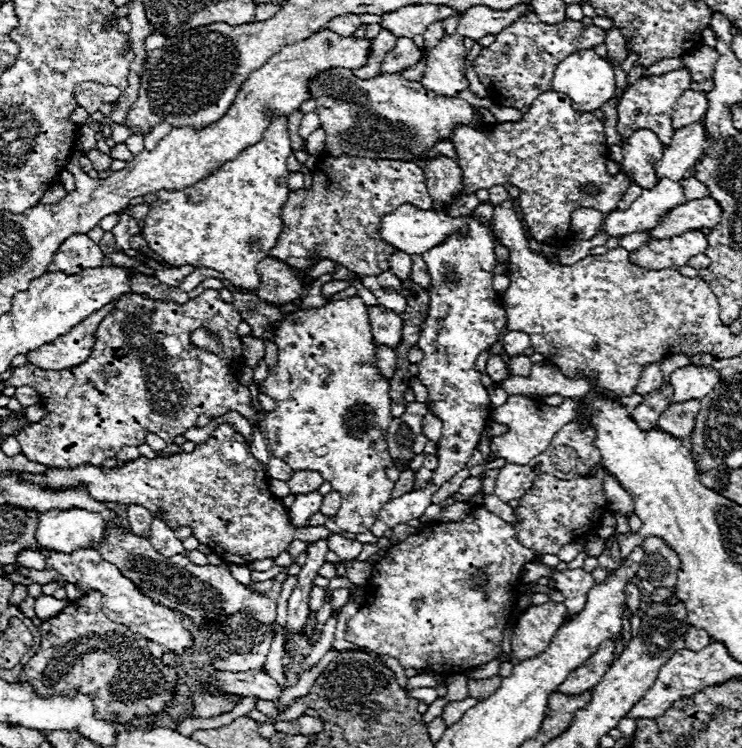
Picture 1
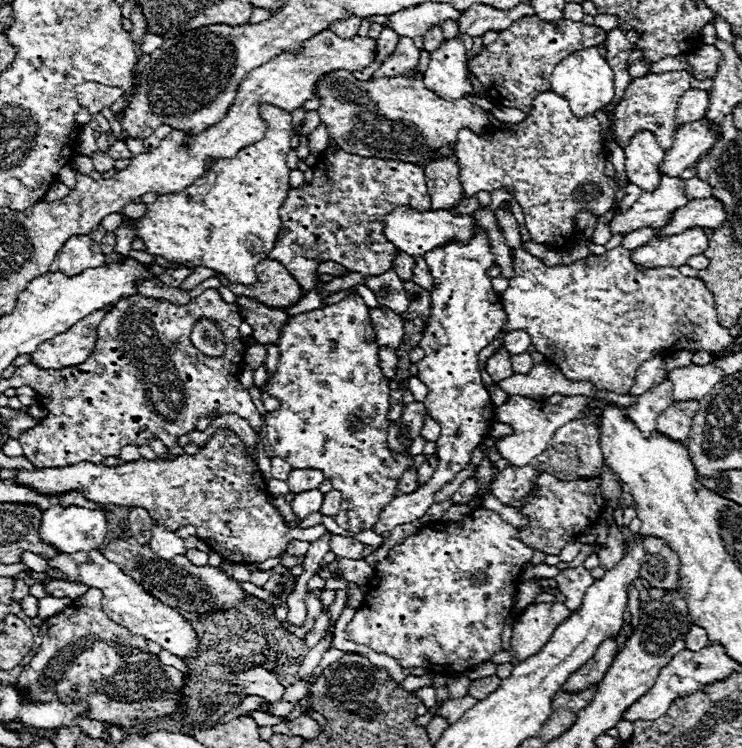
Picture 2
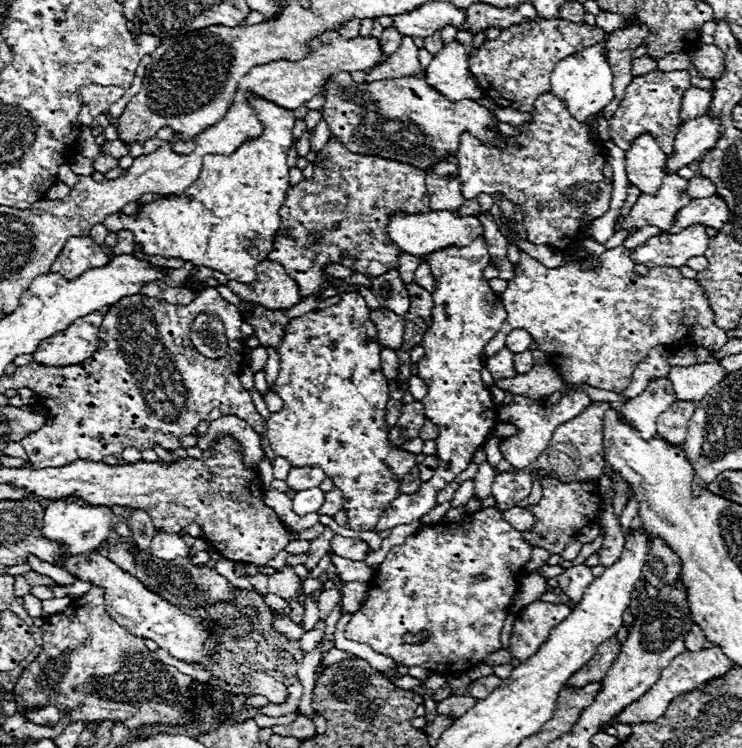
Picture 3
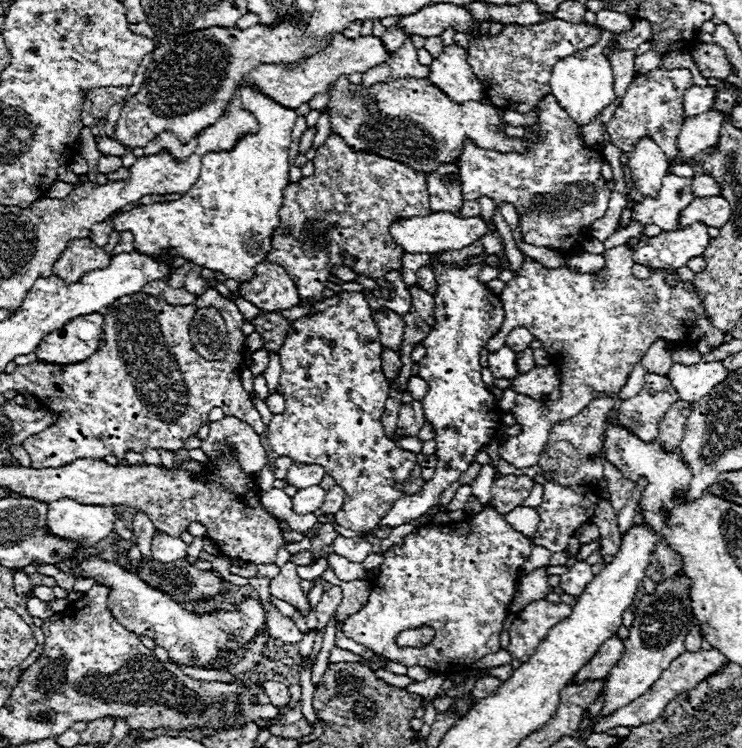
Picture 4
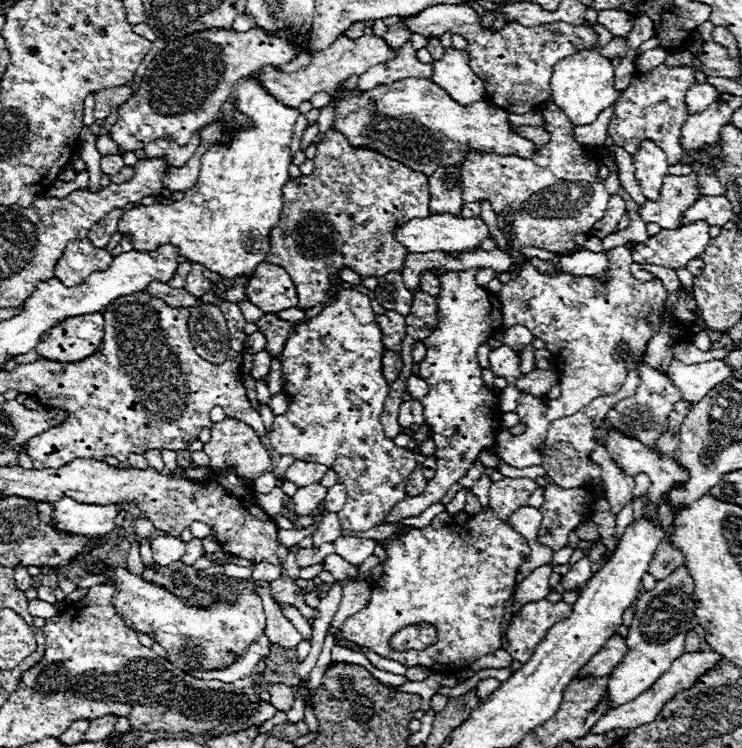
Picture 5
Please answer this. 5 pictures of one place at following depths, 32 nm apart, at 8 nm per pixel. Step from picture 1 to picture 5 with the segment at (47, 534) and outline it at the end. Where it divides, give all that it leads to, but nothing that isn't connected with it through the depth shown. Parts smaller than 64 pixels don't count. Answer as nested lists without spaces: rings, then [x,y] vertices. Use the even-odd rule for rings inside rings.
[[[58,500],[56,504],[52,504],[52,524],[56,528],[56,532],[62,534],[72,534],[72,536],[88,536],[88,538],[102,538],[108,536],[116,526],[114,526],[114,518],[116,518],[118,510],[114,504],[110,506],[100,506],[100,504],[80,504],[76,500]]]

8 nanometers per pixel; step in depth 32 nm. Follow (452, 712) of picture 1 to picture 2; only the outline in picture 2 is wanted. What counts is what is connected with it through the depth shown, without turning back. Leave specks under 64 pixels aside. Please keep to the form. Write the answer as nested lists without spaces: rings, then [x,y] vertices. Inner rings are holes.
[[[464,696],[464,698],[456,698],[456,700],[446,700],[442,704],[442,708],[440,708],[440,716],[446,718],[448,724],[454,724],[454,722],[458,722],[462,718],[462,714],[468,708],[472,708],[476,704],[478,704],[478,700],[472,698],[472,696]]]

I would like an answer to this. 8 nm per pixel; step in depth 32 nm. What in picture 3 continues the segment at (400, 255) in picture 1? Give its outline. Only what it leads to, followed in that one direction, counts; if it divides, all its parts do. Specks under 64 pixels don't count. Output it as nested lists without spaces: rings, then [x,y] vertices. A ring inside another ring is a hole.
[[[402,252],[402,256],[398,258],[398,274],[400,274],[400,278],[408,284],[408,282],[414,282],[414,270],[416,270],[416,266],[420,264],[420,258],[416,258],[416,256],[408,256],[408,254],[404,254]]]

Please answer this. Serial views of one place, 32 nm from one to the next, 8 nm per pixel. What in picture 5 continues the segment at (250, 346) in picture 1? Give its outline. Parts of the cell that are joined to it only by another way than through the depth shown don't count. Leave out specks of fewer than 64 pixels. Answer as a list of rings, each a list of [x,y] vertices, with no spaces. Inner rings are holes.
[[[260,350],[260,352],[256,352],[254,356],[254,366],[252,366],[252,376],[254,378],[266,378],[266,374],[268,374],[268,370],[270,370],[270,354],[266,352],[266,350]]]

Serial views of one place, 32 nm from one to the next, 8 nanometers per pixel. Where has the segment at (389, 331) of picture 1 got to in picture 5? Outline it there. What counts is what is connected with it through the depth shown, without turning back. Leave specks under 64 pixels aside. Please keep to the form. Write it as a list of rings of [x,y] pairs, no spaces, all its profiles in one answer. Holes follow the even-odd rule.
[[[386,310],[384,314],[376,314],[376,322],[380,324],[382,340],[386,348],[392,348],[394,352],[400,352],[402,340],[406,336],[406,322],[404,316],[392,310]]]

